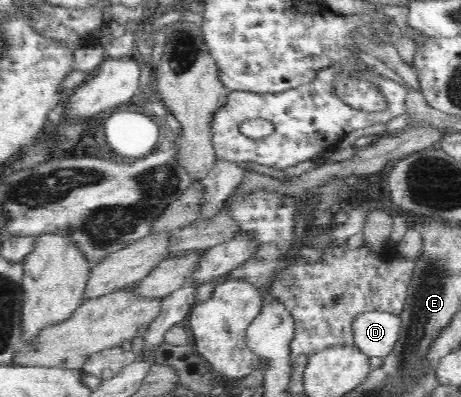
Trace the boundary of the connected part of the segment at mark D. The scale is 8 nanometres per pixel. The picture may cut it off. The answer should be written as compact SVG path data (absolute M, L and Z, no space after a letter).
M381 310L363 312L352 322L354 346L369 357L383 359L398 341L401 326L400 315Z

